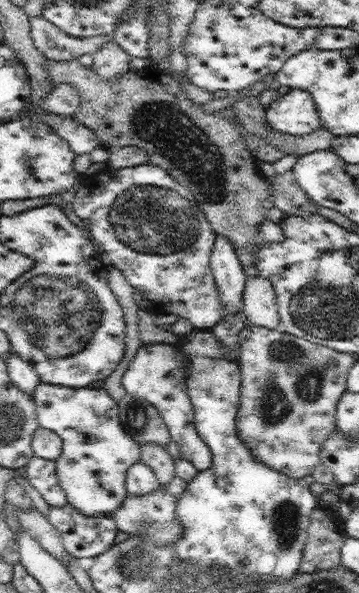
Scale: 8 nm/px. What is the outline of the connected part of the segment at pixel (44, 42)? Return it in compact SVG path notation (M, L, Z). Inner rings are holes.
M30 16L30 37L38 51L47 59L74 60L85 53L93 54L112 39L112 35L102 34L89 38L75 38L50 23L43 16Z

